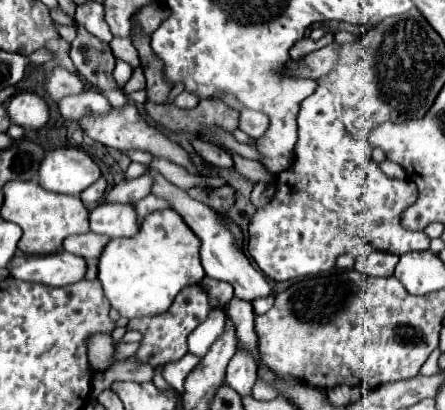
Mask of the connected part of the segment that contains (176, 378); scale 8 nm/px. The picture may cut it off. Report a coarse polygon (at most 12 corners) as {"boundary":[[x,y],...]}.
{"boundary":[[188,352],[164,366],[164,380],[182,394],[184,380],[200,358]]}

